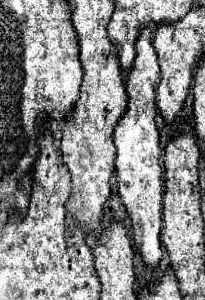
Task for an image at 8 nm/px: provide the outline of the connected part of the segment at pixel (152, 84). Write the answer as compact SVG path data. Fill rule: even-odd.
M144 26L142 34L136 42L136 60L132 64L130 74L126 76L128 108L114 128L114 144L118 150L118 156L116 156L118 196L130 218L136 248L148 270L156 270L160 266L160 258L162 258L160 230L162 230L162 192L164 192L164 188L162 188L162 168L160 168L160 160L158 160L160 158L158 130L154 124L158 86L160 86L160 66L158 66L156 50L152 46L152 32L150 32L150 28Z

